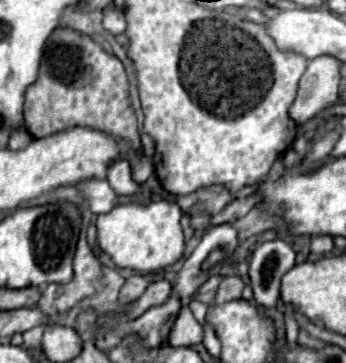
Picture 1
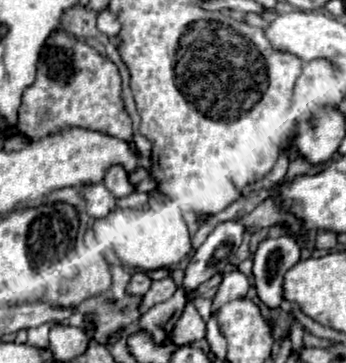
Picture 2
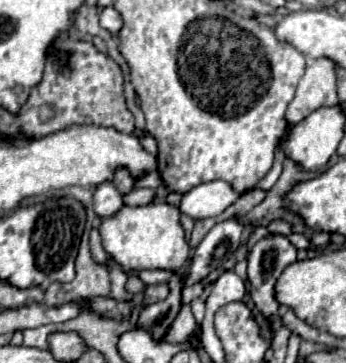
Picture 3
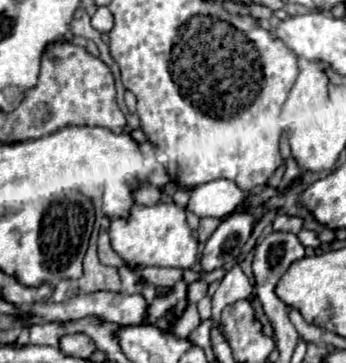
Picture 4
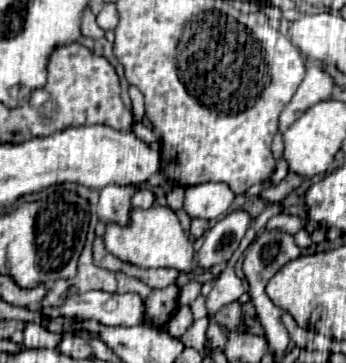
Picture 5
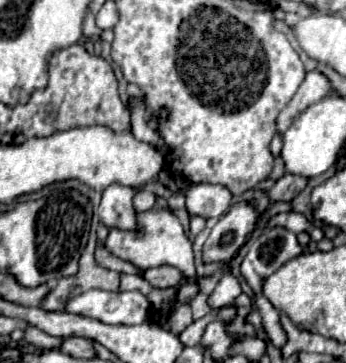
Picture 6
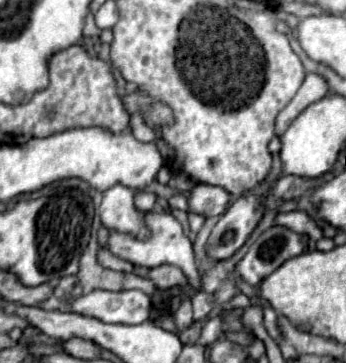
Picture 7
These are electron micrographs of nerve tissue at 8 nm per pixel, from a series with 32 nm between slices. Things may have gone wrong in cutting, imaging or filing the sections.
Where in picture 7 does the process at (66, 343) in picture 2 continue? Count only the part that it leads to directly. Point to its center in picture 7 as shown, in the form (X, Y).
(83, 349)

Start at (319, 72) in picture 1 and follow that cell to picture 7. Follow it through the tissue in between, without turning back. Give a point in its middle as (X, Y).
(314, 87)

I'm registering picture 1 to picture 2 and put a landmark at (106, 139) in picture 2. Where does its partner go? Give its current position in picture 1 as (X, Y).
(110, 137)

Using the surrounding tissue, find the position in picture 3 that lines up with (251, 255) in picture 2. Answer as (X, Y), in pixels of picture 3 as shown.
(247, 257)

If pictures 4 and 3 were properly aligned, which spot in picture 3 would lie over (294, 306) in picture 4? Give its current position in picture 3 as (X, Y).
(287, 308)

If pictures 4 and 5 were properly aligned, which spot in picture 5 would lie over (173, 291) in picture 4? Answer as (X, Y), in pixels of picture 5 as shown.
(166, 293)

